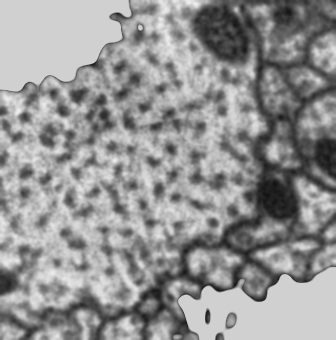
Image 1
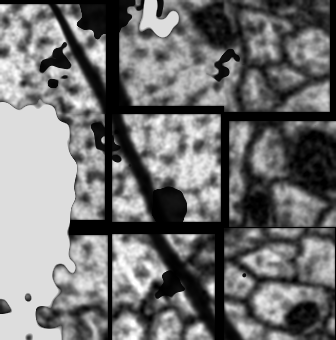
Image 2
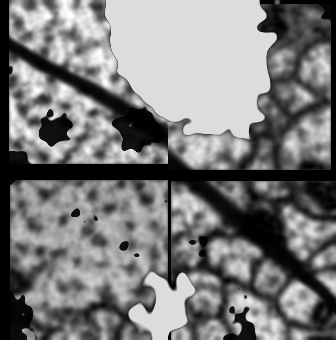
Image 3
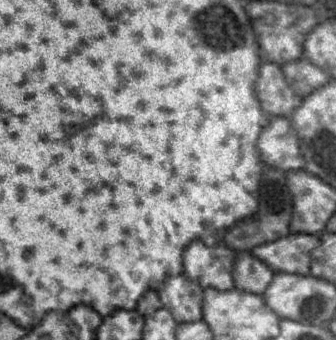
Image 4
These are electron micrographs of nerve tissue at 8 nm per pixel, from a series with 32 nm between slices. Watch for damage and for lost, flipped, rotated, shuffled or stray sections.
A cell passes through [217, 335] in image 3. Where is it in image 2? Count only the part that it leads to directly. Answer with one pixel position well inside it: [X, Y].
[200, 333]

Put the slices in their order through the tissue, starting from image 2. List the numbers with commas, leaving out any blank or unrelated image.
2, 4, 1, 3

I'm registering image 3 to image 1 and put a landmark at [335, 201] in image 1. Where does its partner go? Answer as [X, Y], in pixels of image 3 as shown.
[323, 229]

